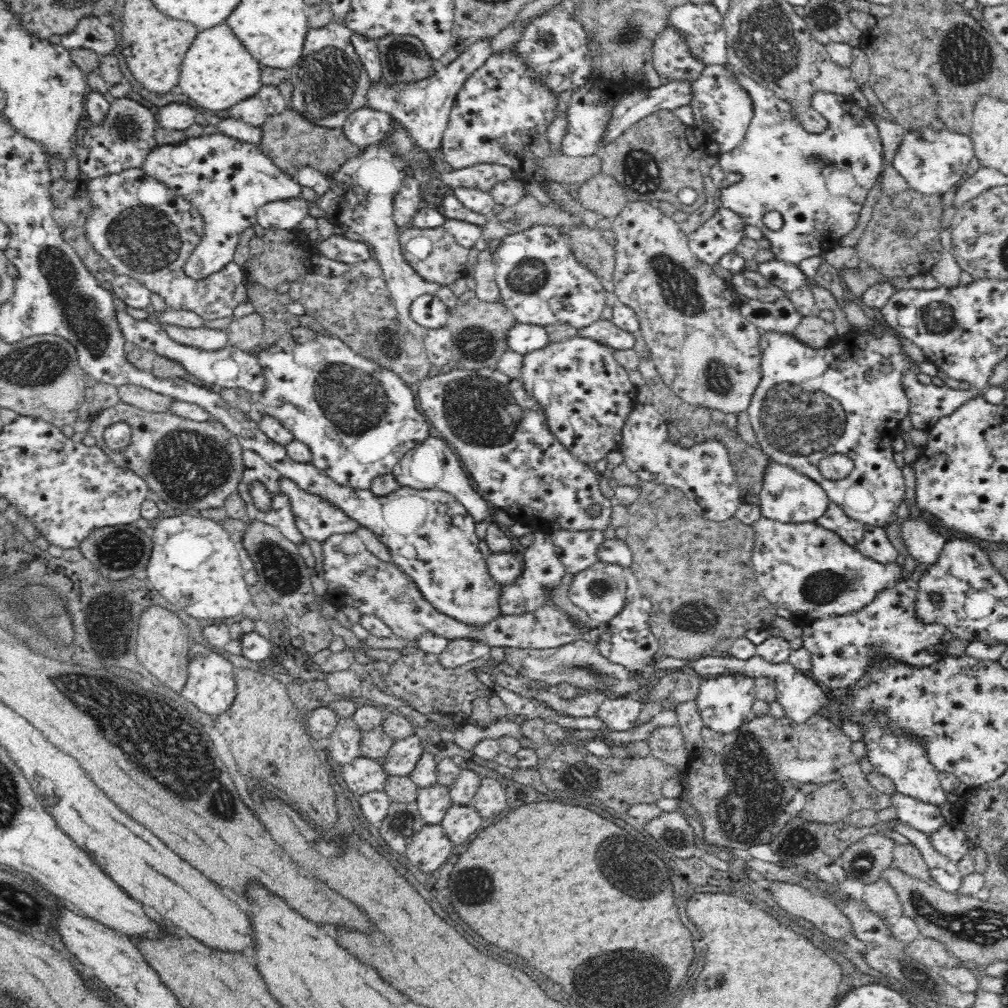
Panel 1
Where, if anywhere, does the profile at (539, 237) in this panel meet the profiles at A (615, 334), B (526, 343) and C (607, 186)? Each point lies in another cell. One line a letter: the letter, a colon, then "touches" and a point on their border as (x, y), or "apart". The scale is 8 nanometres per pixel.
A: touches (587, 325)
B: touches (531, 323)
C: apart

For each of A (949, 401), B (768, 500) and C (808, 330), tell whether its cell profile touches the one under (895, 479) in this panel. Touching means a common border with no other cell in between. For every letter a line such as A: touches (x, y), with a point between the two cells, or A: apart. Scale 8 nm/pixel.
A: touches (904, 390)
B: touches (805, 475)
C: touches (812, 346)

